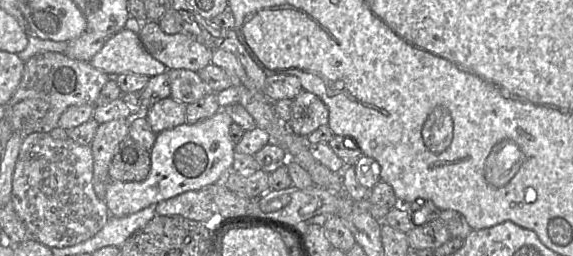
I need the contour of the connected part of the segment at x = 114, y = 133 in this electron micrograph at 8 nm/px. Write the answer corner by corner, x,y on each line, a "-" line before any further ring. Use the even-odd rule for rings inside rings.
130,119
113,120
100,124
90,144
93,155
93,188
98,198
105,201
110,182
109,167
118,145
129,136

